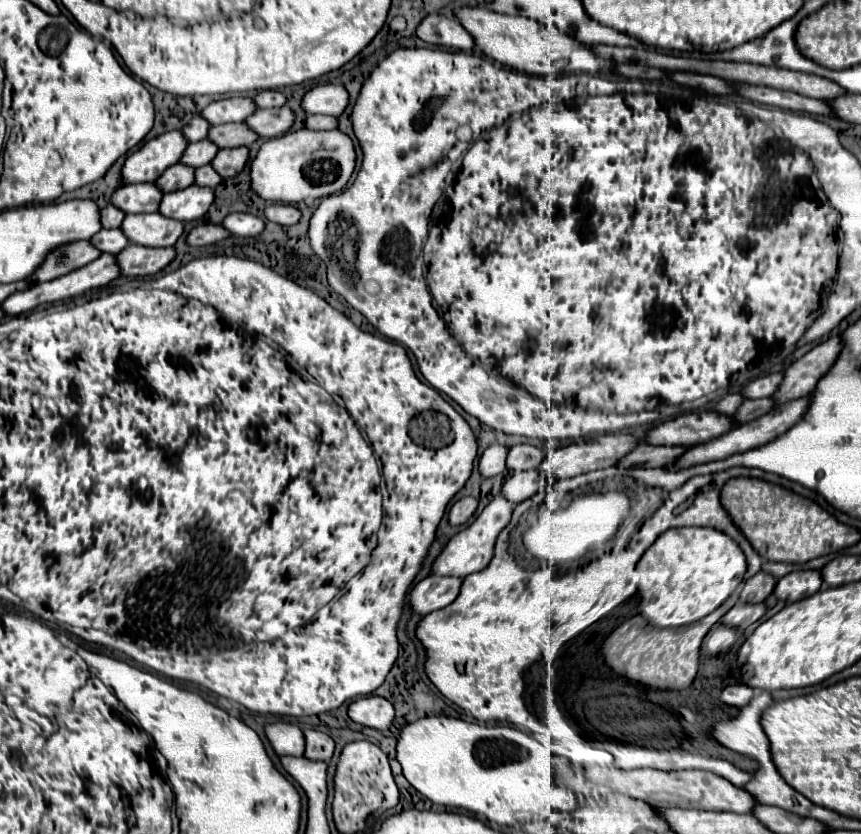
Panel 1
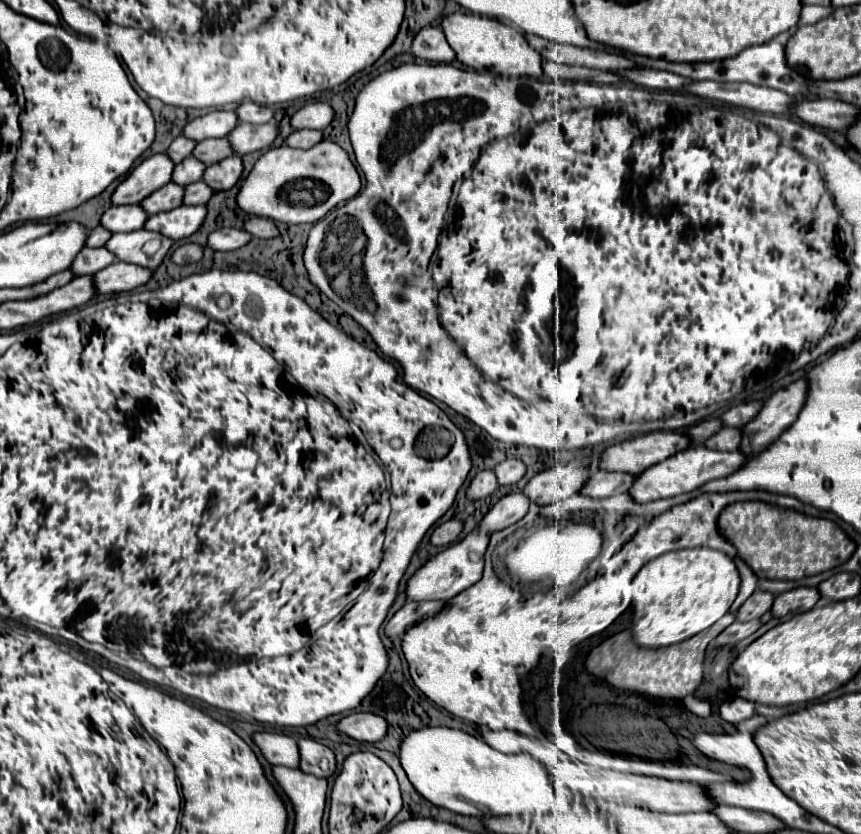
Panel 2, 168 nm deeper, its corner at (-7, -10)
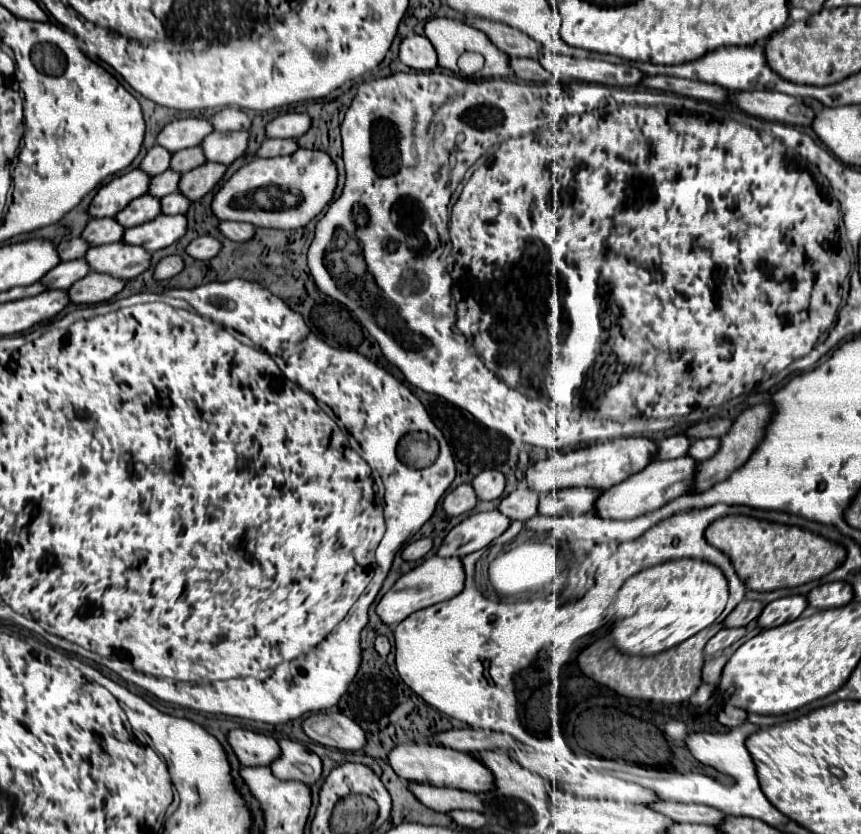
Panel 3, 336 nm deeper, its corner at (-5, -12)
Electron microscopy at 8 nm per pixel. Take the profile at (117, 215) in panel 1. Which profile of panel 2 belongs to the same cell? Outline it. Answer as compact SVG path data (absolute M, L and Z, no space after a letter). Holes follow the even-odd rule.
M97 226L97 228L93 228L93 230L91 230L91 234L87 236L87 240L85 240L85 246L91 246L91 248L105 246L105 242L109 240L109 236L111 236L111 232L107 232L105 228Z

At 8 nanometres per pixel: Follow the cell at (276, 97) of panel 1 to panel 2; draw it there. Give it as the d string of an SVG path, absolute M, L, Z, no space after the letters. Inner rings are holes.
M243 102L237 106L237 120L239 122L249 122L249 124L267 124L273 120L273 110L253 104L253 102Z

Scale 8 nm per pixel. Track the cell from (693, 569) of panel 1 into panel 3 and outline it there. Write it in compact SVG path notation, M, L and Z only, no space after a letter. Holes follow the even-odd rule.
M681 558L681 560L671 560L671 562L645 568L643 572L631 576L619 590L621 618L617 614L613 632L611 632L615 646L625 654L635 654L635 656L651 656L651 654L669 650L681 644L683 640L691 638L699 630L711 626L719 618L719 614L725 610L727 598L729 598L729 582L725 574L715 564L709 564L705 560Z

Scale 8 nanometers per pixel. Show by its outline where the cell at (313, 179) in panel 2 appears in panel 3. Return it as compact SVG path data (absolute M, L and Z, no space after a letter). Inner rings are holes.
M297 150L291 156L255 158L239 168L215 194L213 214L219 220L251 222L253 226L295 230L307 226L335 196L337 166L323 150Z

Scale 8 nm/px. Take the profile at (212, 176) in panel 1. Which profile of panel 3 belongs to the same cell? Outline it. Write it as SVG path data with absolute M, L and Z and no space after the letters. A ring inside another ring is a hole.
M173 192L171 196L163 198L163 214L185 214L191 206L191 200L187 196L181 196L181 192Z

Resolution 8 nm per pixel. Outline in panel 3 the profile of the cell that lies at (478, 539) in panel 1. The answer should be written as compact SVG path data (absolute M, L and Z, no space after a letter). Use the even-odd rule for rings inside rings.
M431 556L425 562L421 562L417 568L413 568L411 572L403 574L395 586L381 598L381 602L377 604L377 614L379 618L389 624L389 626L397 626L399 622L403 622L409 614L433 606L437 602L443 600L451 600L455 598L459 592L463 592L465 588L465 570L463 570L463 560L459 556L451 556L451 558L443 558L443 556Z

